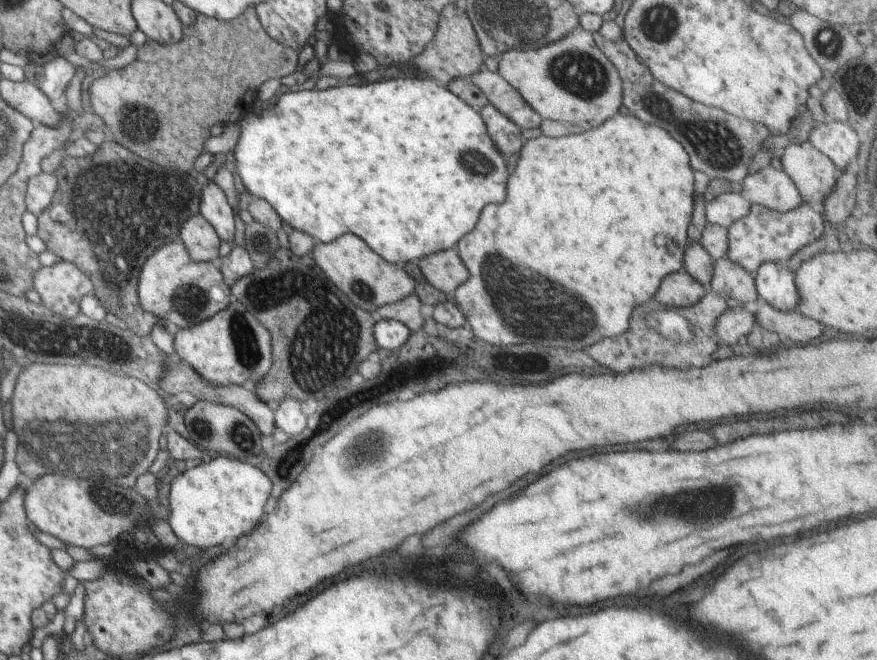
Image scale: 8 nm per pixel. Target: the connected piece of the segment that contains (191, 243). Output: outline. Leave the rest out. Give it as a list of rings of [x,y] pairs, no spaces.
[[[200,213],[191,216],[180,229],[180,240],[196,262],[216,262],[221,238]]]

